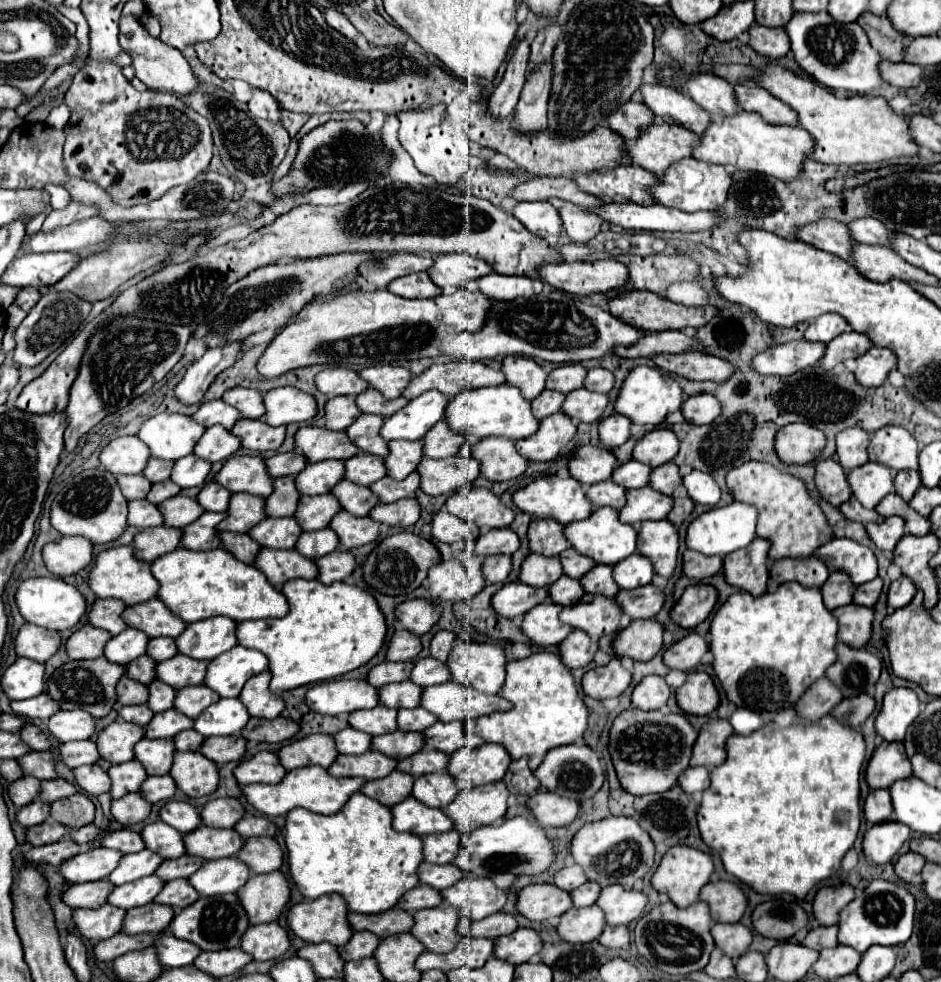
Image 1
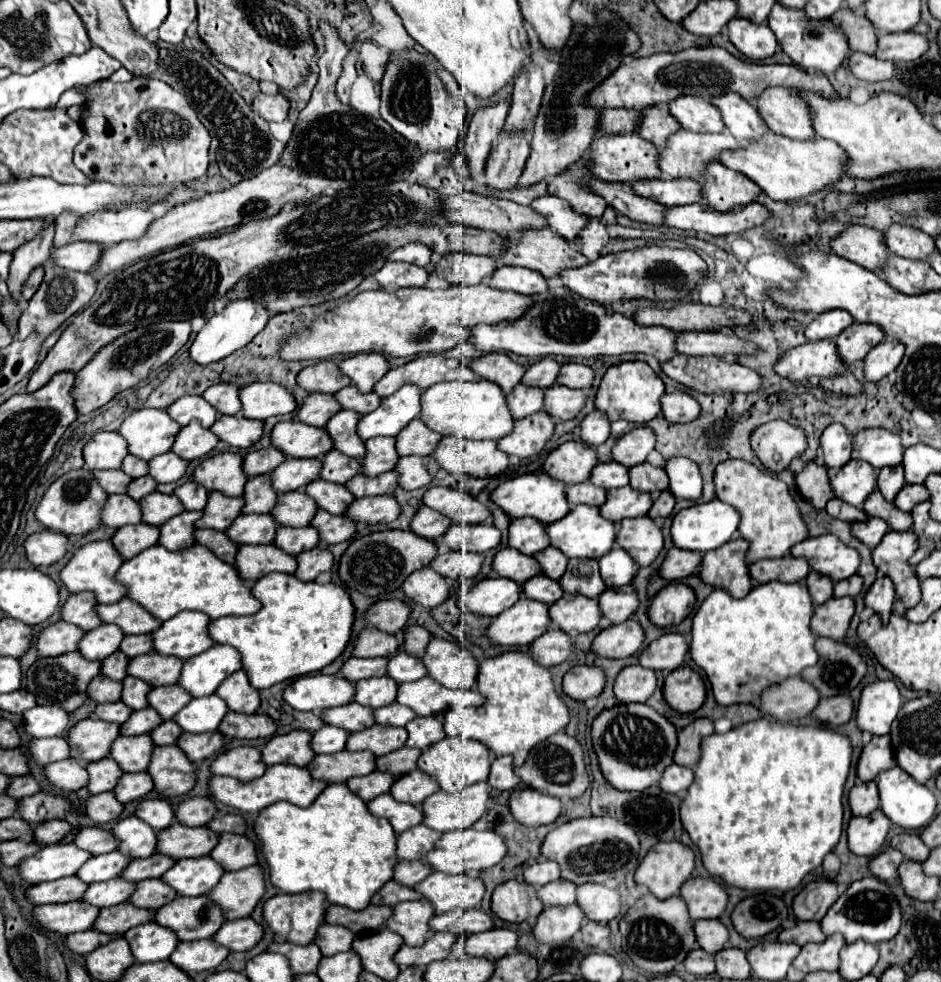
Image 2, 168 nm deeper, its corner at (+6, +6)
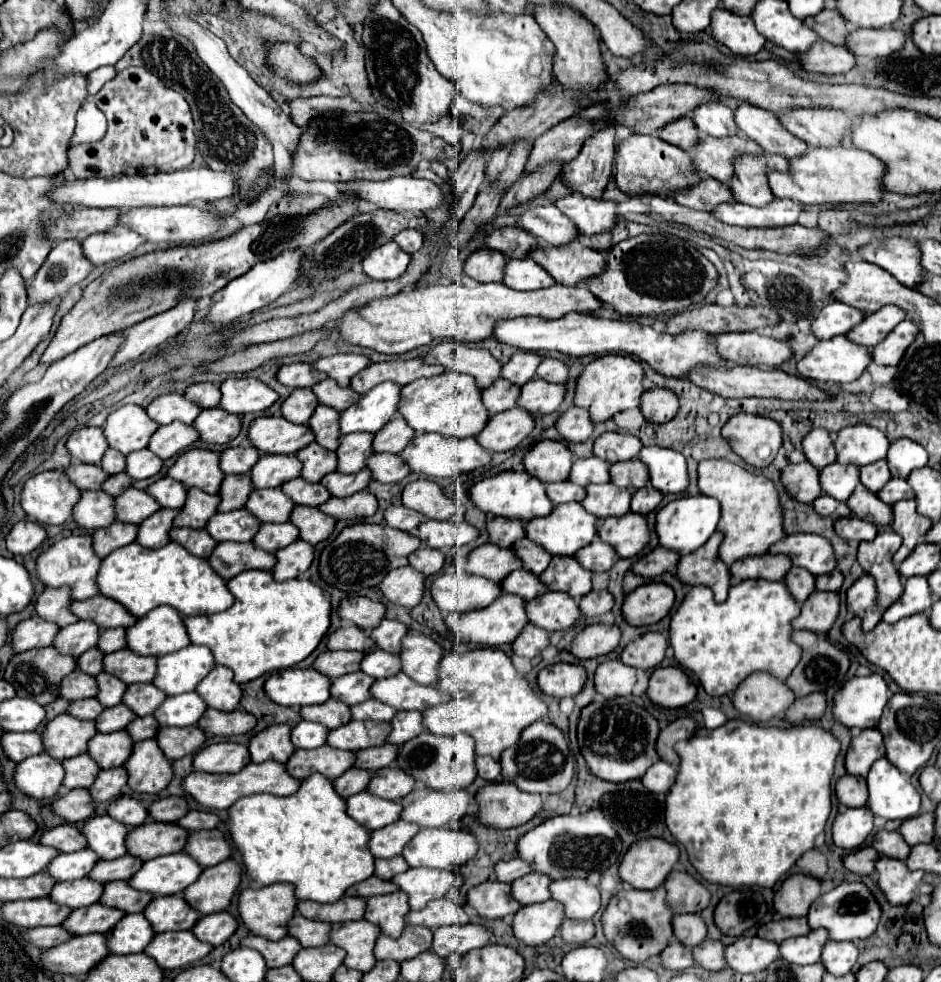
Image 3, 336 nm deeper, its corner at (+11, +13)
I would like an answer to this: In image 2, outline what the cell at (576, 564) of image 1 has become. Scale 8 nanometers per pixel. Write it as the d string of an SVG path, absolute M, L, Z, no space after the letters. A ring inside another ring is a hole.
M551 546L549 548L543 548L533 558L541 564L543 574L547 574L553 580L559 580L563 576L565 568L567 568L567 556L561 554L557 548L551 548Z

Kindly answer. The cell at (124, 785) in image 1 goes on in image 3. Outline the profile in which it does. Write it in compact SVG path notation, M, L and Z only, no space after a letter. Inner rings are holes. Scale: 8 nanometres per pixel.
M88 753L72 757L72 759L64 759L62 765L66 769L64 787L68 787L68 789L90 787L96 781L96 775L100 773L100 767Z

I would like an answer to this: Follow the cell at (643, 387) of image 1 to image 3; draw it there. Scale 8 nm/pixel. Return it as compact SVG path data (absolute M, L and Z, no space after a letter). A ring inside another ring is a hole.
M602 355L594 359L582 375L578 377L578 387L576 387L576 397L574 403L578 407L584 407L590 411L590 417L594 423L610 419L614 413L626 411L626 409L638 409L640 407L640 397L646 391L644 389L644 367L640 361L628 357L628 355Z

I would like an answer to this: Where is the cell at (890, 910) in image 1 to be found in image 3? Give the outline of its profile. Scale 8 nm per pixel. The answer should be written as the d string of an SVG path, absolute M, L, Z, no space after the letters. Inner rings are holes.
M852 881L852 883L842 883L830 893L820 895L812 903L812 909L806 917L808 917L810 929L824 927L828 929L830 939L834 941L858 941L858 939L870 937L876 931L882 917L882 909L878 901L874 899L874 895L870 893L870 889L862 881Z

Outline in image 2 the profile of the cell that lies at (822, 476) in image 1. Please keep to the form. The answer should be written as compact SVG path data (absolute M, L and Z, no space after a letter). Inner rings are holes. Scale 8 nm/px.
M819 460L807 462L805 468L795 476L795 484L801 496L815 508L825 508L825 504L835 496L829 484L829 472Z

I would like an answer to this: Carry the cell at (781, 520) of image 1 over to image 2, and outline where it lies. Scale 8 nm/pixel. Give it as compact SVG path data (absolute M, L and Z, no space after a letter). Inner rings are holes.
M725 460L715 468L715 494L721 502L737 508L741 516L739 534L749 542L749 552L745 562L753 564L763 558L783 558L789 554L791 546L807 538L807 526L801 520L799 508L789 496L789 490L783 480L761 472L757 466L745 460Z

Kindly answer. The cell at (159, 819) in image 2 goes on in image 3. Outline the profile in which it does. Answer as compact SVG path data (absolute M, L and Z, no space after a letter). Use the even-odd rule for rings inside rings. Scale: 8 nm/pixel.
M118 797L108 805L108 815L116 817L116 821L124 821L124 825L138 827L148 819L148 809L136 797Z

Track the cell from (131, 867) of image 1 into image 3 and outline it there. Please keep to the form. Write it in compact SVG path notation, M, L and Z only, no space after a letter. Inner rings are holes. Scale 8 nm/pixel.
M92 849L62 853L60 857L56 857L56 861L52 861L52 865L48 865L46 871L58 881L74 881L86 877L92 871L92 867L98 863L98 859L100 857Z

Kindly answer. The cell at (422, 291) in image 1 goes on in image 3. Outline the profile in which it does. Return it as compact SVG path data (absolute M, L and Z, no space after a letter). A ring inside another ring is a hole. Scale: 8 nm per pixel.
M394 241L388 245L382 245L380 249L374 249L364 261L364 273L376 281L386 281L386 279L396 279L406 273L410 265L410 255L404 253Z

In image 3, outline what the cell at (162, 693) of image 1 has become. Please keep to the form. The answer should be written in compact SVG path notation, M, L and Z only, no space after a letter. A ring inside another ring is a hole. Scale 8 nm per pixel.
M106 671L100 673L100 675L96 675L96 681L100 683L100 691L98 691L96 699L98 699L102 705L106 705L106 707L120 705L122 697L124 697L124 693L126 693L126 689L128 689L128 685L126 685L122 679L118 679L118 677L114 677L114 675L108 675Z

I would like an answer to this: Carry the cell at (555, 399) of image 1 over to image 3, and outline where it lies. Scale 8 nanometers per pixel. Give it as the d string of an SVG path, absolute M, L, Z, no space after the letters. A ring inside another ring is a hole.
M496 379L488 389L484 389L484 405L488 405L488 411L492 415L516 407L518 397L520 397L520 387L504 379Z

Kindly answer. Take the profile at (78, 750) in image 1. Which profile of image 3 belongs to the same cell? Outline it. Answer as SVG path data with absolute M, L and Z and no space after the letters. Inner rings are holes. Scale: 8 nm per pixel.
M32 731L32 733L4 733L2 735L2 747L4 747L4 753L12 761L20 763L26 757L42 753L44 751L44 739L38 731Z

